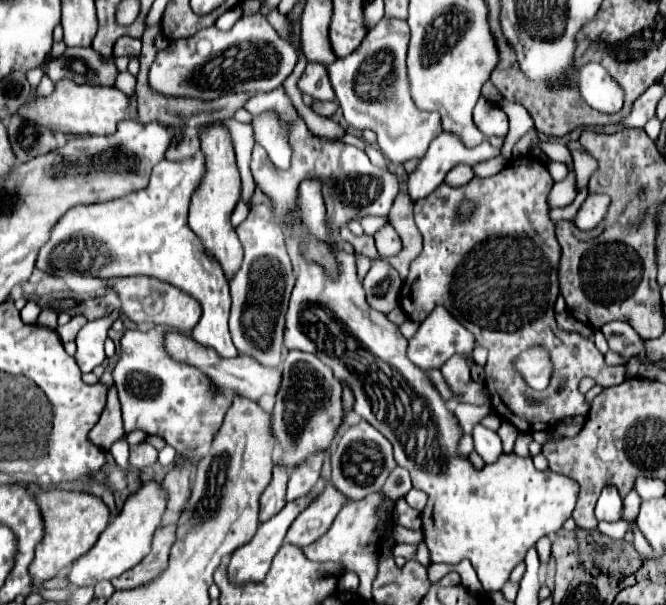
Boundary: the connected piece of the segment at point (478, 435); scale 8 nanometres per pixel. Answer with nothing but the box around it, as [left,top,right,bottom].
[472,424,504,462]

